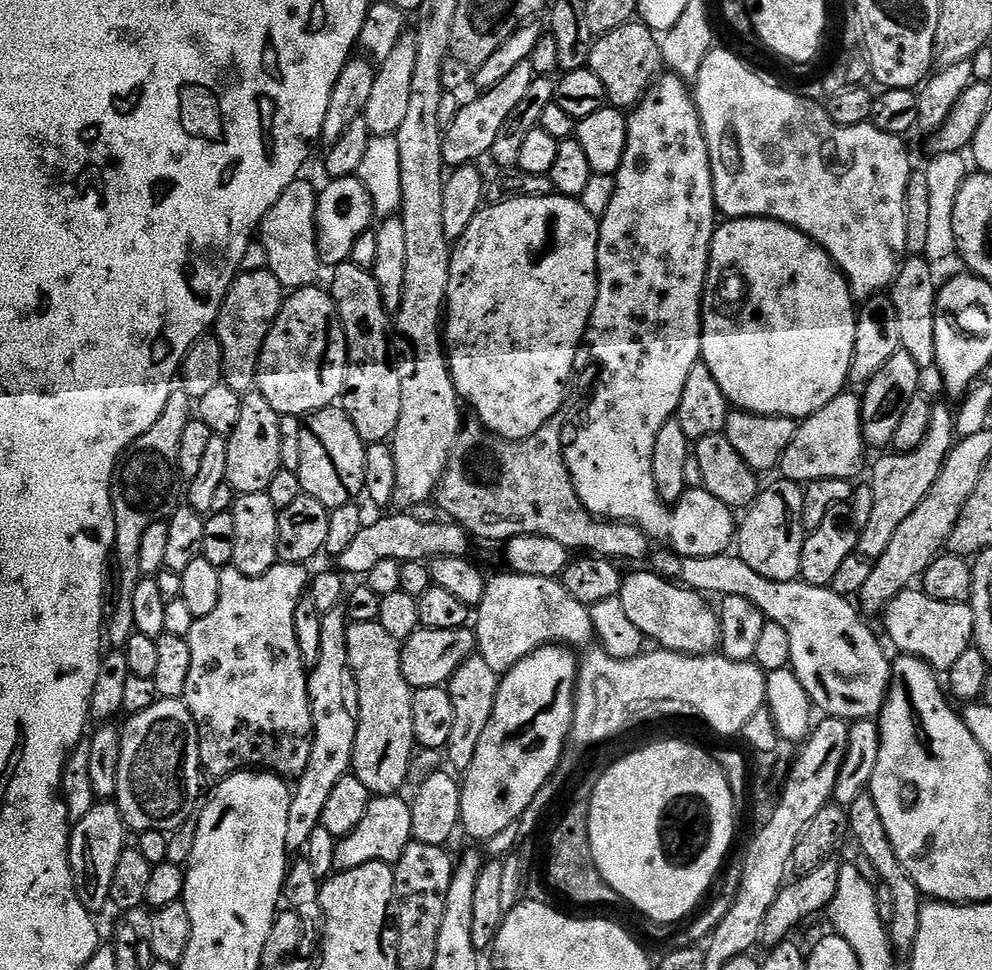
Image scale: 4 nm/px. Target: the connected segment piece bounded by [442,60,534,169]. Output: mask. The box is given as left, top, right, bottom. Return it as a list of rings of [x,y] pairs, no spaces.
[[[531,60],[518,62],[502,82],[493,88],[485,88],[473,98],[469,104],[460,104],[456,110],[454,122],[450,122],[443,129],[442,138],[442,158],[449,169],[461,168],[467,164],[476,164],[480,159],[487,157],[494,146],[494,138],[498,138],[498,130],[502,130],[502,125],[506,118],[514,111],[514,106],[518,106],[518,101],[526,95],[526,90],[530,90],[530,82],[534,78]]]

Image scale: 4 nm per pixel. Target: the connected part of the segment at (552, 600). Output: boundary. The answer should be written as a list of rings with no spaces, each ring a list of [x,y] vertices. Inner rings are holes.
[[[511,570],[505,573],[488,580],[486,594],[482,594],[482,602],[475,609],[477,648],[484,640],[516,640],[516,644],[524,640],[524,648],[528,644],[543,648],[545,644],[573,646],[593,639],[593,617],[588,614],[589,609],[582,602],[574,602],[559,579],[530,578]]]

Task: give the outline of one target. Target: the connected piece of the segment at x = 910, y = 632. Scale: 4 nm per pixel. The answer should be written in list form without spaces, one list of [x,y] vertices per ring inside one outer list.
[[[909,590],[888,603],[882,613],[883,620],[897,653],[917,656],[940,674],[947,673],[954,662],[958,662],[958,657],[966,654],[974,644],[971,603],[938,602],[925,596],[923,591]]]

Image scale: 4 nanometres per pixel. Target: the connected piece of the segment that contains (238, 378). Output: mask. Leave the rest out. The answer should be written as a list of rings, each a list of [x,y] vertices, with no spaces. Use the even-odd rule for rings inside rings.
[[[241,271],[232,281],[214,325],[214,335],[220,343],[224,359],[222,383],[230,386],[230,390],[243,394],[256,388],[260,351],[285,299],[286,290],[270,271]]]

